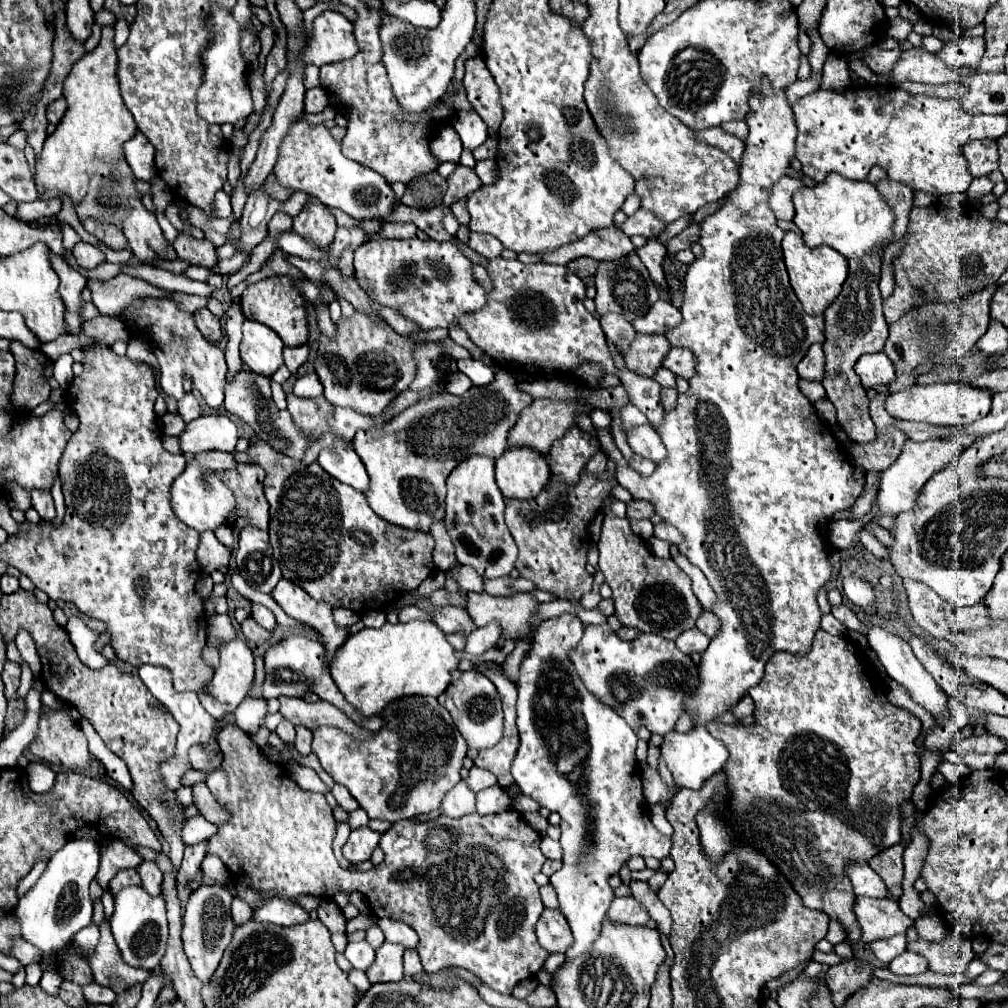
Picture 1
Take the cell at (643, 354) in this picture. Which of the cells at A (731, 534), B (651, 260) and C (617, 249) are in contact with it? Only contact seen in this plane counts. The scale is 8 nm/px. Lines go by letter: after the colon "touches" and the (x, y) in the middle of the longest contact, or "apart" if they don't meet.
A: touches (668, 340)
B: apart
C: apart

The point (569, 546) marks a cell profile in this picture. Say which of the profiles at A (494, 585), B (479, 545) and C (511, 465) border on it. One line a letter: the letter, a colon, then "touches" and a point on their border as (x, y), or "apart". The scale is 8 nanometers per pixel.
A: touches (529, 581)
B: touches (510, 533)
C: touches (532, 497)

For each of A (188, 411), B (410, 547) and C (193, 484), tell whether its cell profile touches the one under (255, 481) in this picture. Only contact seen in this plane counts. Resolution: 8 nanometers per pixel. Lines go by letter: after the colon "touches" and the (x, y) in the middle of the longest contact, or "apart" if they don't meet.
A: apart
B: touches (262, 488)
C: touches (230, 492)

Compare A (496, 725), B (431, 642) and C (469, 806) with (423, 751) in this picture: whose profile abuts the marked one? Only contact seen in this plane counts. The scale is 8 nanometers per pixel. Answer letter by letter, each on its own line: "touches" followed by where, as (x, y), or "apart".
A: touches (453, 722)
B: touches (407, 696)
C: touches (448, 791)

